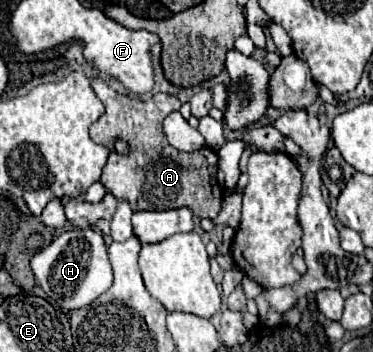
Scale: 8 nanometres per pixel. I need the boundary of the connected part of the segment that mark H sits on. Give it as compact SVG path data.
M71 230L57 236L49 246L37 252L31 258L31 270L35 274L37 284L45 290L49 304L71 314L73 310L85 308L103 292L107 292L113 284L111 264L107 260L107 248L101 232L95 230Z

